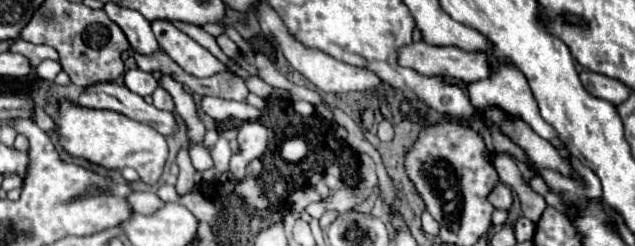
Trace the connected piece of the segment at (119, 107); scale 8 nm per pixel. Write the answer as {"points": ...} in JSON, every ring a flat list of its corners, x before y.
{"points":[[100,82,100,84,88,86,78,96,76,104,84,108,94,108,94,110,120,112,132,120,138,120,156,128,164,136,170,136,176,132,174,112,164,112,152,104,146,104,142,96,130,92,124,84,118,84,118,82]]}

